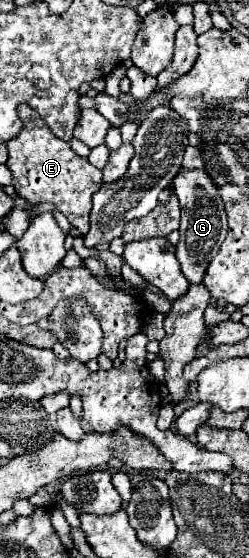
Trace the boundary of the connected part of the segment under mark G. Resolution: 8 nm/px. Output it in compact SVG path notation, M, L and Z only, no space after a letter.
M182 169L174 179L174 193L178 195L182 207L180 243L176 245L176 259L180 261L180 269L190 283L202 283L210 261L220 251L220 245L228 233L224 205L216 185L212 183L210 175L204 169L194 169L194 171Z

